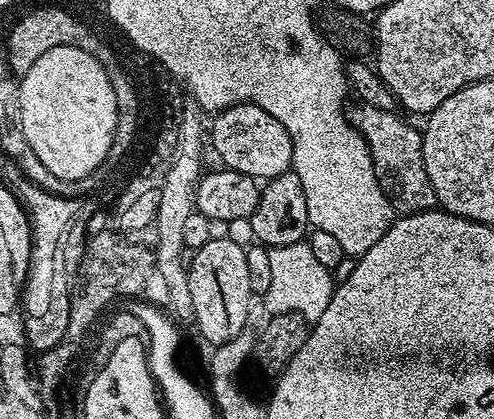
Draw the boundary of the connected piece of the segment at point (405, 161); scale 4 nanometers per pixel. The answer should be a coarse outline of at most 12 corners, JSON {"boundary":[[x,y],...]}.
{"boundary":[[364,104],[351,124],[400,215],[436,209],[420,127]]}

